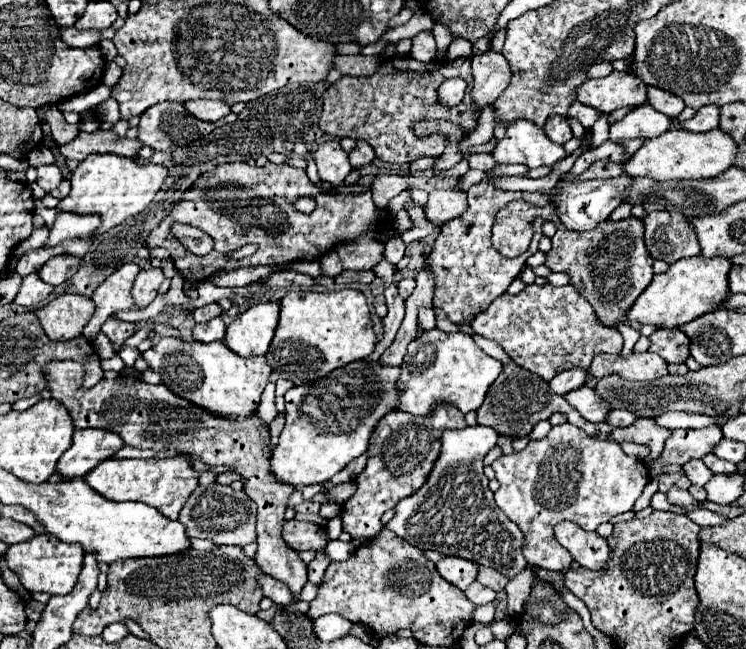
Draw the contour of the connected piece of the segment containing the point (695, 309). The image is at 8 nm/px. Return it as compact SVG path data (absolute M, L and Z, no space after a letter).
M684 258L670 266L664 274L654 276L646 292L634 302L634 308L626 314L630 322L650 324L656 328L678 328L702 314L720 308L720 302L728 298L728 272L730 260L726 258Z

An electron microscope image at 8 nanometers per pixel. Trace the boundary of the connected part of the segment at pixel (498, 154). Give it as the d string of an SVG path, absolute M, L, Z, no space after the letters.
M528 120L512 122L492 154L498 164L524 164L528 168L552 168L556 162L568 156L564 146L554 144L542 128Z

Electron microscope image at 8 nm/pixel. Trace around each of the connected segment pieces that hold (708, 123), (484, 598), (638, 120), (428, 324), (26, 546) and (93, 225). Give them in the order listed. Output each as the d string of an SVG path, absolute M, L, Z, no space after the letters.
M704 106L696 112L694 118L682 122L682 128L690 130L690 132L710 132L710 130L718 128L718 116L720 116L718 106Z
M474 582L464 594L466 594L468 600L474 602L476 606L480 606L480 604L488 604L488 602L492 602L492 600L496 598L496 594L494 594L490 588L482 586L480 582Z
M650 104L632 108L620 122L610 126L610 140L620 142L626 138L656 138L668 132L672 120L664 114L658 114Z
M420 308L418 312L418 322L422 324L422 328L434 328L436 326L436 318L434 318L434 310L432 308Z
M38 534L26 542L12 544L6 552L6 566L18 574L22 586L30 592L46 592L46 594L70 594L78 582L82 570L84 550L78 544L66 544L50 534Z
M60 212L54 228L50 230L50 238L46 246L58 246L62 240L66 238L88 238L92 234L96 234L100 226L100 218L94 216L76 216L76 214L68 214L68 212Z

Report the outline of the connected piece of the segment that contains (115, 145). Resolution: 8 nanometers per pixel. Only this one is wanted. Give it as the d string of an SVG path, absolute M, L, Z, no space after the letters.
M96 130L94 134L80 132L80 136L74 142L60 146L58 150L66 158L74 158L74 160L84 160L88 154L118 154L118 156L134 158L142 146L144 144L138 138L128 140L128 138L116 136L114 132Z

